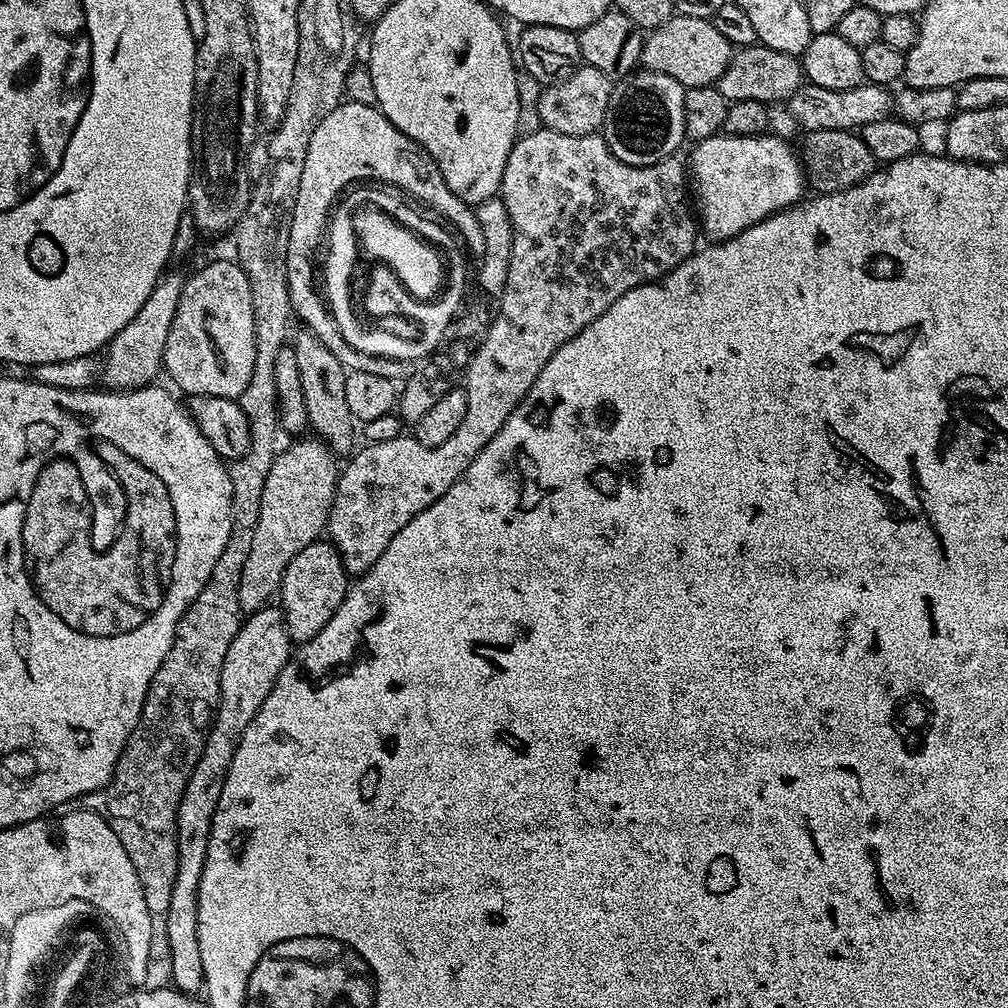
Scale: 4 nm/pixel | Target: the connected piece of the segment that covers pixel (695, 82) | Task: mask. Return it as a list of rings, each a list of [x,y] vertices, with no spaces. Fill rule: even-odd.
[[[679,13],[645,37],[640,61],[647,71],[667,74],[685,89],[690,89],[707,84],[715,85],[731,62],[733,51],[733,44],[722,38],[711,19]]]

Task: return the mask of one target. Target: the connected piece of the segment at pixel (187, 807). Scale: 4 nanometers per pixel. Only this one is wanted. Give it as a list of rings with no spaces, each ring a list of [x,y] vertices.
[[[265,606],[251,613],[241,623],[238,634],[234,634],[230,650],[226,650],[220,671],[220,699],[214,705],[202,754],[192,767],[186,790],[182,790],[176,815],[178,870],[174,876],[174,890],[166,893],[170,900],[170,910],[166,910],[166,942],[170,942],[171,987],[178,992],[196,994],[204,987],[202,946],[198,946],[198,890],[224,779],[230,762],[234,762],[234,750],[238,750],[238,742],[242,742],[242,734],[246,734],[246,726],[254,722],[254,714],[258,714],[262,702],[266,702],[266,694],[274,690],[274,682],[278,682],[293,655],[294,641],[284,624],[284,610],[279,606]]]

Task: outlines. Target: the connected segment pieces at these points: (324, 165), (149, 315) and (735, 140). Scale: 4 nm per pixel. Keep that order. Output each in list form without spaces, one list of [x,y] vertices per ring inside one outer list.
[[[342,102],[333,112],[326,114],[322,122],[314,130],[314,138],[310,138],[310,150],[306,150],[306,166],[302,166],[302,182],[298,182],[298,198],[294,202],[292,211],[292,225],[290,226],[290,238],[288,239],[288,293],[292,311],[297,321],[301,320],[303,327],[312,332],[338,362],[344,364],[345,369],[353,372],[365,372],[366,374],[379,374],[382,378],[390,378],[397,382],[403,382],[408,377],[408,370],[400,366],[400,360],[388,360],[385,356],[371,356],[362,350],[354,350],[346,338],[342,338],[342,330],[338,330],[338,322],[334,322],[334,314],[328,309],[327,303],[322,299],[322,293],[318,287],[322,278],[322,262],[320,260],[320,244],[324,244],[324,236],[320,236],[320,224],[324,224],[324,208],[328,208],[328,196],[344,184],[344,180],[352,180],[352,176],[368,176],[368,180],[376,180],[380,188],[384,188],[384,180],[388,180],[388,192],[396,196],[396,188],[400,192],[412,192],[412,196],[428,196],[432,200],[432,208],[444,208],[448,212],[447,227],[453,233],[470,232],[478,233],[476,213],[462,198],[458,198],[446,186],[446,178],[438,170],[434,158],[426,154],[422,146],[418,146],[402,130],[398,130],[384,117],[379,107],[370,104],[353,104]]]
[[[165,271],[164,275],[160,277],[159,284],[150,294],[150,298],[146,298],[146,302],[142,302],[142,310],[138,310],[138,314],[134,314],[134,318],[130,318],[130,322],[126,322],[126,326],[122,326],[122,330],[118,330],[116,337],[106,345],[106,351],[102,356],[104,361],[102,382],[104,382],[103,387],[105,389],[144,388],[157,379],[156,375],[161,375],[166,338],[170,338],[170,326],[174,322],[174,314],[178,310],[178,298],[182,298],[185,282],[183,275],[179,276],[178,273],[172,271]]]
[[[717,134],[705,140],[695,141],[692,157],[686,160],[690,173],[690,192],[694,197],[694,212],[698,217],[698,228],[712,242],[729,240],[742,230],[762,222],[783,208],[799,204],[806,196],[806,177],[801,157],[780,136],[730,136]]]

